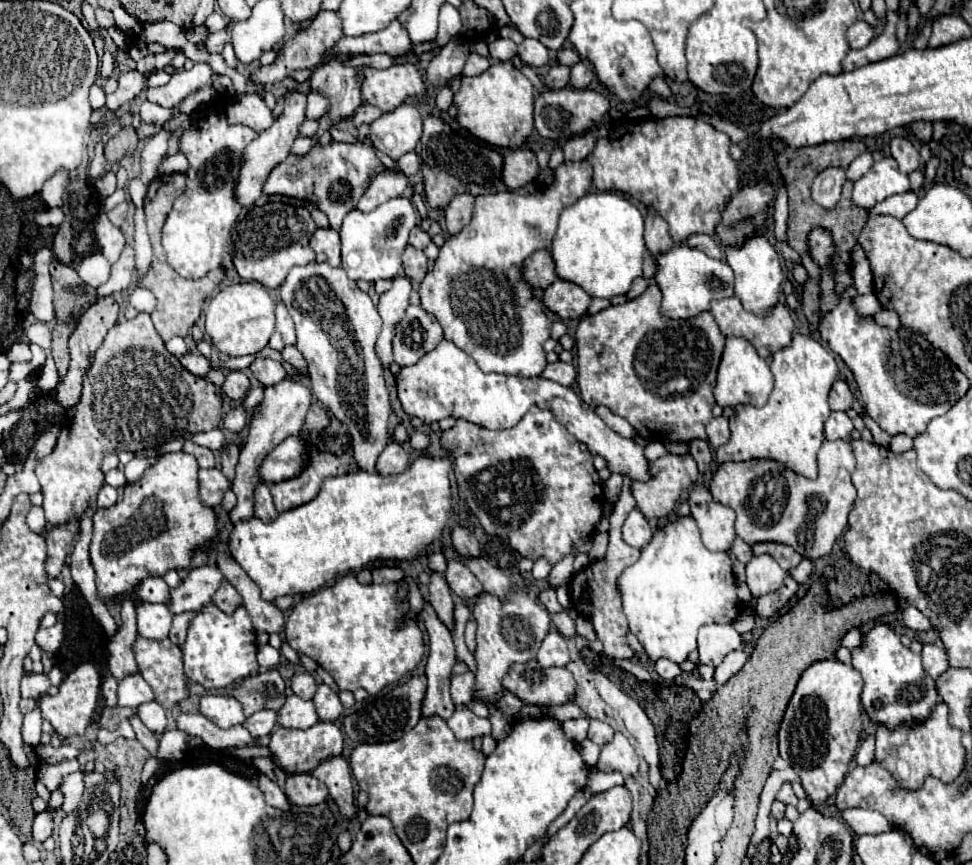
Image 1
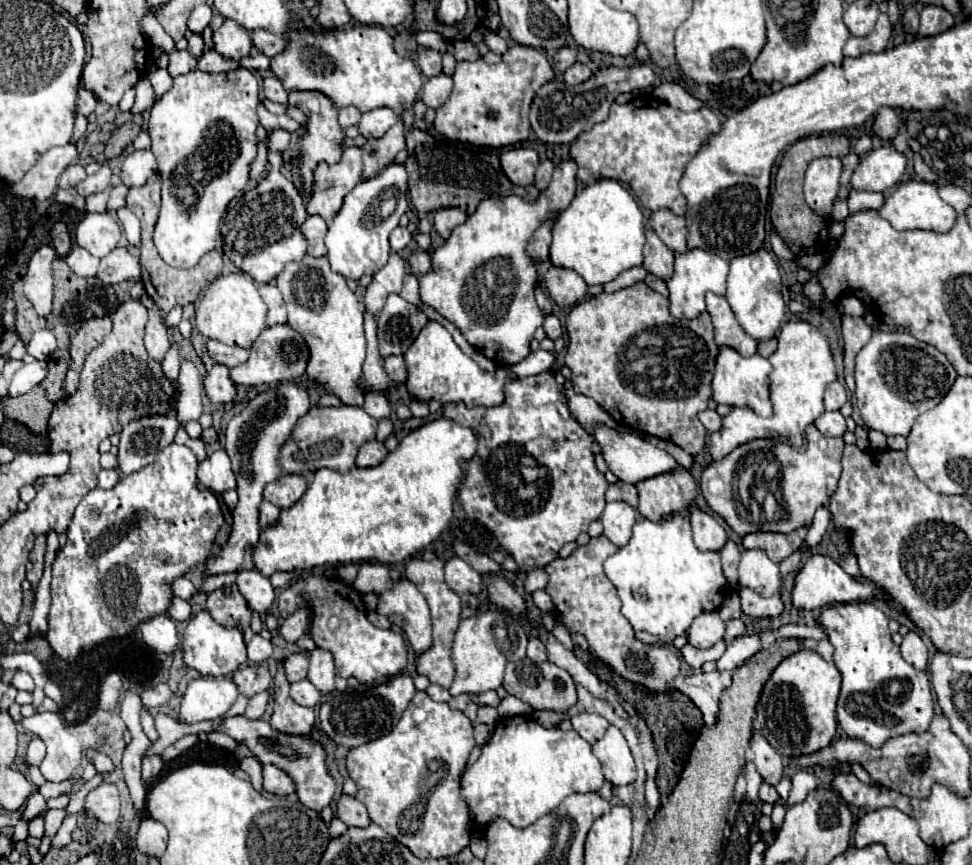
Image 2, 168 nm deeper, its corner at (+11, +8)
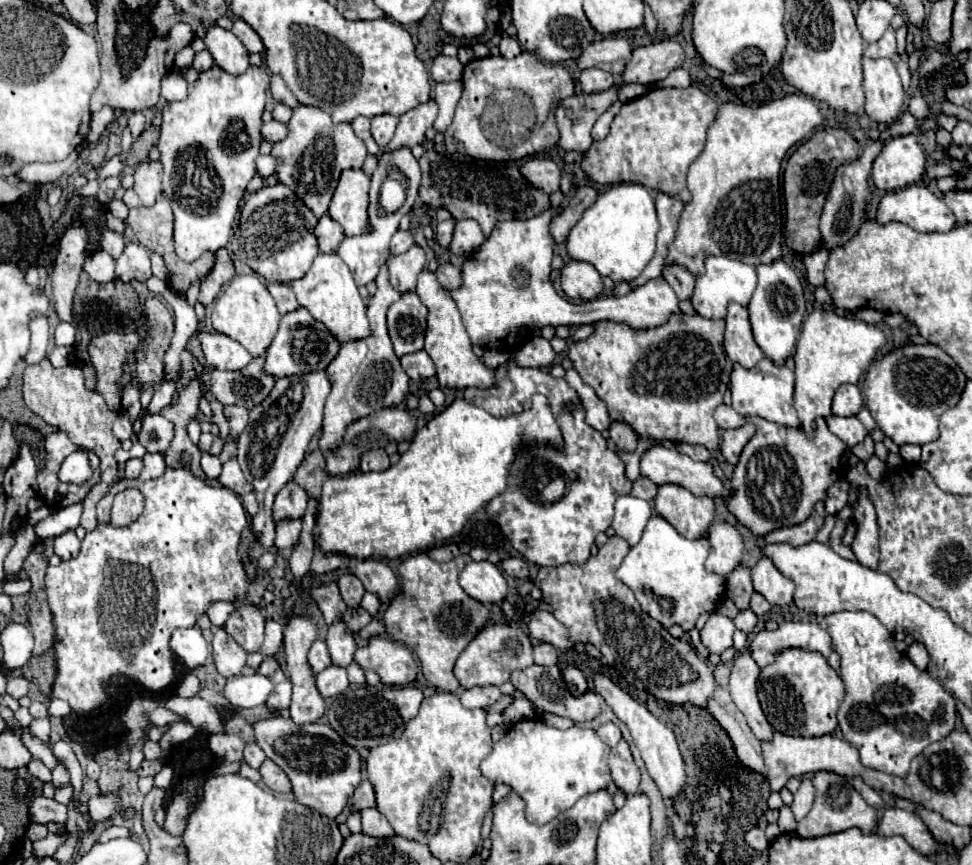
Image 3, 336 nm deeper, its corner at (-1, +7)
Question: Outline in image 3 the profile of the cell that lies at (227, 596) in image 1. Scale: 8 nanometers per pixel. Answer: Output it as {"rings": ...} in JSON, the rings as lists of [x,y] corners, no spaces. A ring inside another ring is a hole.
{"rings":[[[240,601],[240,605],[230,613],[224,629],[250,653],[260,651],[260,645],[264,641],[264,623],[266,619],[258,605]]]}

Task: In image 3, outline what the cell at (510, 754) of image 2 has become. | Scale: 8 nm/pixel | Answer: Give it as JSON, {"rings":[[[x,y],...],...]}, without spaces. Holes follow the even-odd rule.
{"rings":[[[540,719],[518,721],[494,743],[492,753],[480,769],[496,785],[508,785],[526,805],[526,819],[536,825],[550,823],[556,815],[570,809],[580,797],[608,789],[612,783],[608,767],[610,747],[594,729],[570,727],[566,731],[548,727]]]}

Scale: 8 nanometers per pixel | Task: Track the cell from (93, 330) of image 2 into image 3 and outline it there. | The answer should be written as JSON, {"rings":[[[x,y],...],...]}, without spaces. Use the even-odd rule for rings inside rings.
{"rings":[[[104,333],[90,341],[90,363],[96,371],[96,393],[100,393],[110,407],[120,407],[120,395],[116,391],[116,379],[122,371],[124,357],[136,349],[140,341],[138,333]]]}

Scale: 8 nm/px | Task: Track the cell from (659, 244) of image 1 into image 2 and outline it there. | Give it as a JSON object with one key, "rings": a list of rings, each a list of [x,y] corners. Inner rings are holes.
{"rings":[[[646,232],[646,246],[644,246],[644,264],[650,274],[668,280],[672,278],[674,270],[674,252],[660,242],[660,238],[654,232]]]}

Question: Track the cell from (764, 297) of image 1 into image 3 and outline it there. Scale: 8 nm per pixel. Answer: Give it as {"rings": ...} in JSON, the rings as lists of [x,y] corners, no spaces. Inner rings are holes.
{"rings":[[[782,259],[772,261],[770,265],[768,263],[756,265],[756,275],[758,275],[758,285],[748,303],[754,339],[766,357],[770,357],[776,365],[782,365],[784,359],[794,353],[796,339],[802,329],[802,319],[806,313],[804,291],[796,273]]]}

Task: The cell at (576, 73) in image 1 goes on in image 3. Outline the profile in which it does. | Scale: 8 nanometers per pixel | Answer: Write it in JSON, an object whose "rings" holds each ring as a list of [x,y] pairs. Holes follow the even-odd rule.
{"rings":[[[584,69],[580,73],[580,79],[578,81],[580,81],[582,91],[586,91],[586,93],[604,91],[604,89],[608,89],[614,83],[612,75],[606,73],[606,71],[600,71],[600,69]]]}

